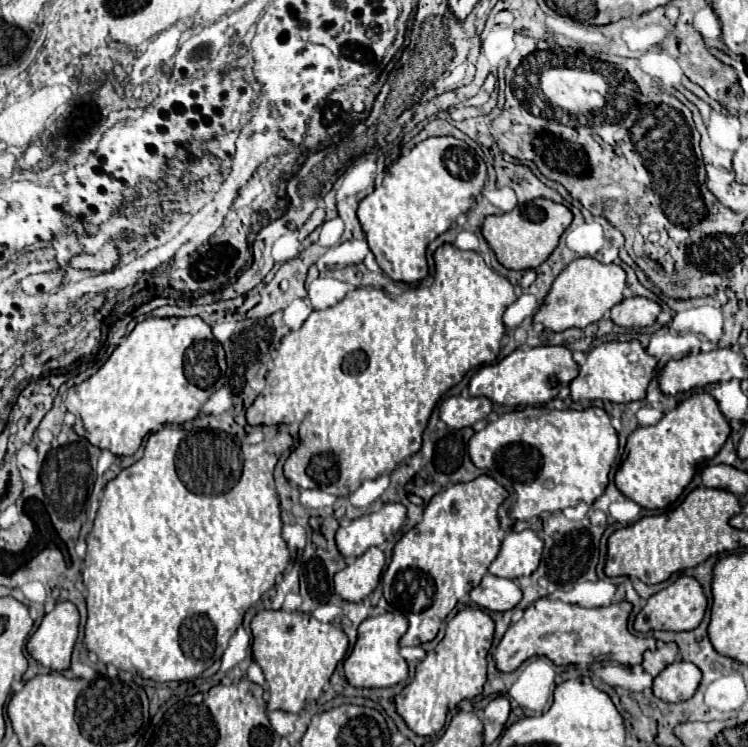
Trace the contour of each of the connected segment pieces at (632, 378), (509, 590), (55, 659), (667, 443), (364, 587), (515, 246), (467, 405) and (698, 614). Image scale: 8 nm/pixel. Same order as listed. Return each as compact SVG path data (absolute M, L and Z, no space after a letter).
M638 340L630 342L606 342L596 346L584 366L580 366L580 374L570 384L570 396L574 402L578 400L610 400L610 402L634 402L646 396L646 386L652 380L656 368L656 358L648 356Z
M486 574L482 582L470 592L470 598L484 610L504 612L512 610L520 602L522 592L514 580Z
M58 602L30 636L26 644L28 654L50 670L62 672L70 668L70 656L78 636L78 620L78 608L72 602Z
M708 392L692 394L688 400L666 412L654 426L636 428L628 436L626 460L616 472L618 490L648 510L666 510L682 496L696 468L704 460L712 460L724 446L730 426L720 412L716 400Z
M378 548L366 550L354 564L334 576L336 594L346 602L362 602L378 584L386 560Z
M532 200L528 204L516 206L512 212L486 216L482 224L482 236L486 238L488 246L494 250L498 262L510 270L530 270L538 268L558 246L562 232L570 226L572 214L566 206L556 204L552 200Z
M462 395L446 397L440 404L440 420L446 422L448 428L468 428L478 420L484 420L492 410L492 402L488 398L462 398Z
M682 574L676 582L666 586L664 590L656 592L650 596L644 604L644 608L638 612L634 620L634 630L638 632L650 632L650 630L674 630L674 632L684 632L696 628L700 624L704 612L706 612L706 596L702 592L702 586L698 584L696 578Z

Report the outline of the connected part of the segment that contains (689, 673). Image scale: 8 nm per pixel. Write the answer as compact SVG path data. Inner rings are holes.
M672 662L668 668L664 668L656 678L654 678L654 696L664 700L664 702L682 702L688 700L698 684L700 684L702 672L698 666L692 662Z

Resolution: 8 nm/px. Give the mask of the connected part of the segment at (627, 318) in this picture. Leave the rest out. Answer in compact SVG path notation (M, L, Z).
M634 296L616 304L610 312L610 318L614 324L622 328L644 328L644 326L652 326L658 314L660 314L658 304Z

